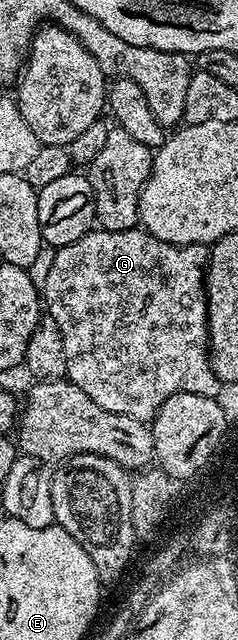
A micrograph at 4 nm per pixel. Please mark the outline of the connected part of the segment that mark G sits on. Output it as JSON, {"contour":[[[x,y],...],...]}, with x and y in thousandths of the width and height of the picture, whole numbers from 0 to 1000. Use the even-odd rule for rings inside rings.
{"contour":[[[391,358],[370,366],[349,367],[328,377],[311,377],[294,383],[248,388],[235,400],[227,402],[227,414],[210,414],[210,433],[193,433],[193,445],[176,450],[176,473],[193,481],[197,491],[244,508],[244,514],[261,520],[261,539],[277,545],[277,577],[282,594],[311,602],[328,602],[328,608],[345,608],[345,614],[361,614],[361,620],[378,620],[378,627],[395,627],[412,633],[429,633],[429,639],[445,639],[462,645],[513,645],[529,652],[563,652],[567,655],[601,655],[634,658],[668,645],[672,634],[697,627],[702,622],[731,619],[739,614],[807,614],[882,617],[895,620],[920,619],[920,611],[933,609],[933,600],[916,588],[899,583],[891,575],[891,563],[874,545],[874,458],[866,453],[866,425],[874,420],[874,402],[882,392],[861,381],[765,381],[765,380],[702,380],[664,370],[622,366],[601,358],[559,358],[546,361],[441,361],[433,358]]]}

